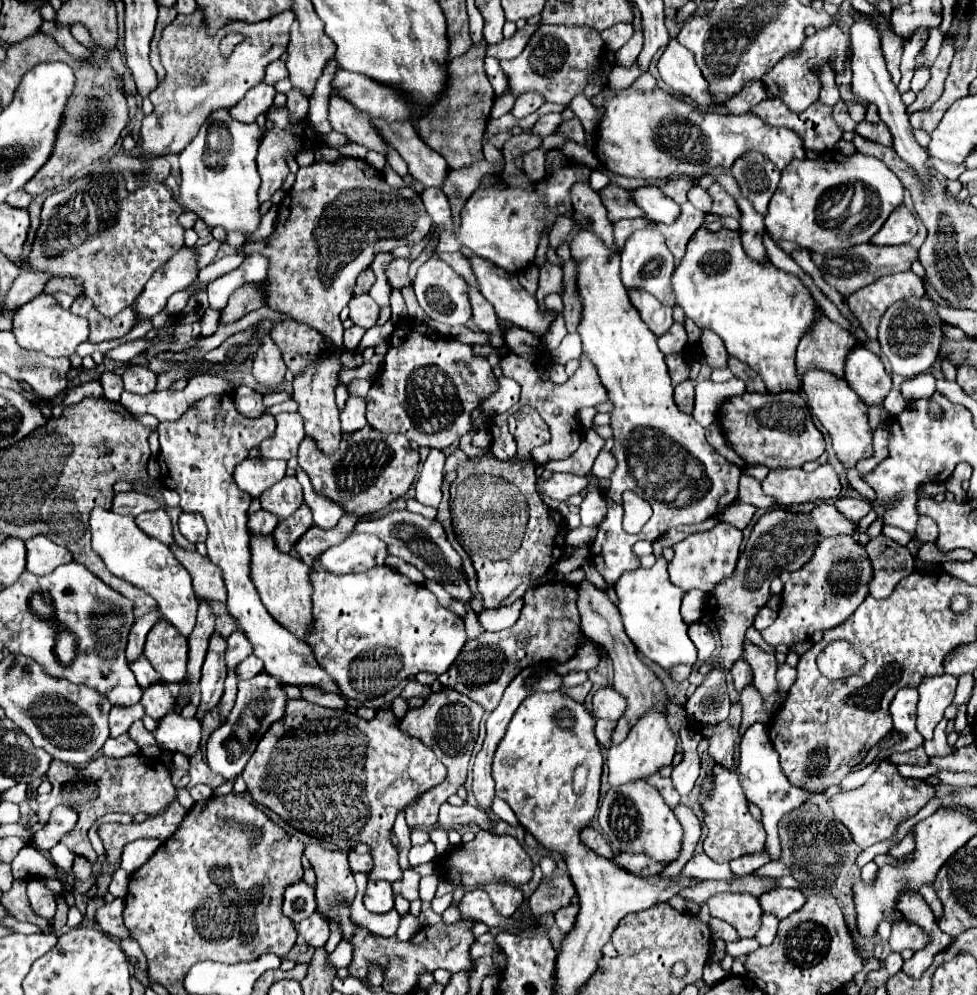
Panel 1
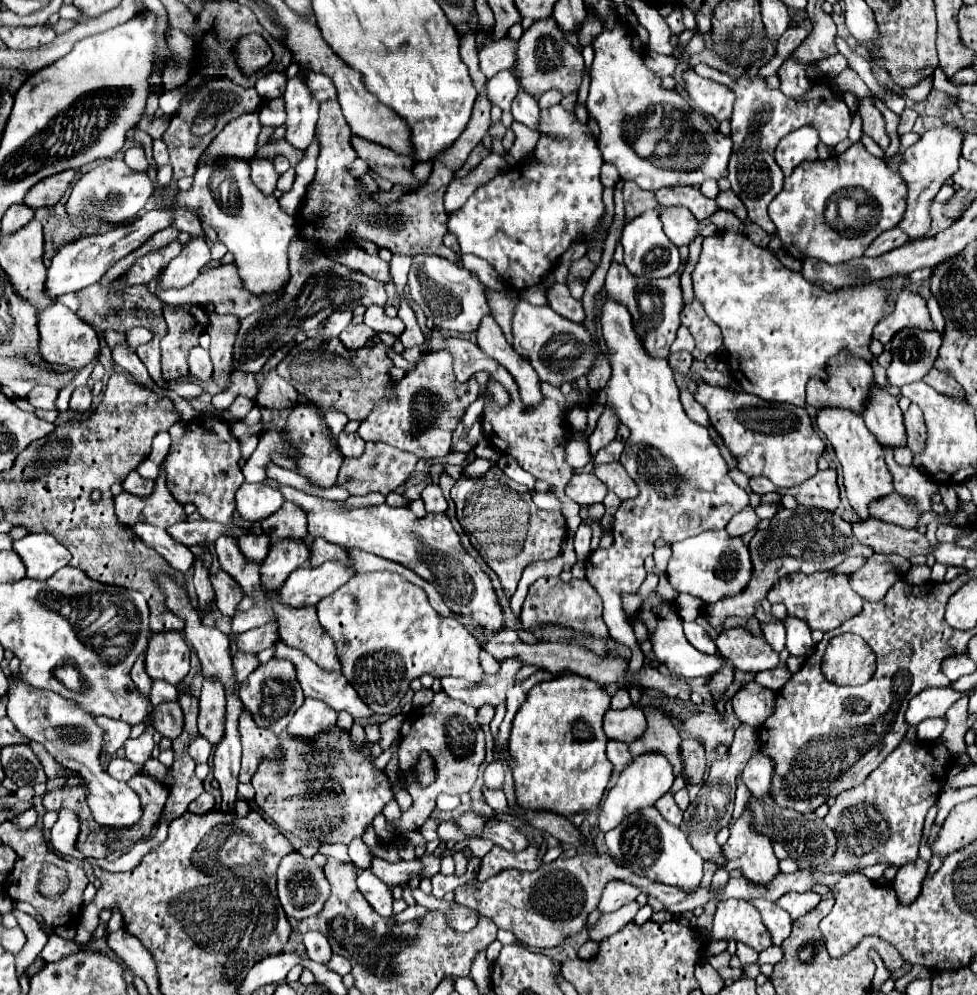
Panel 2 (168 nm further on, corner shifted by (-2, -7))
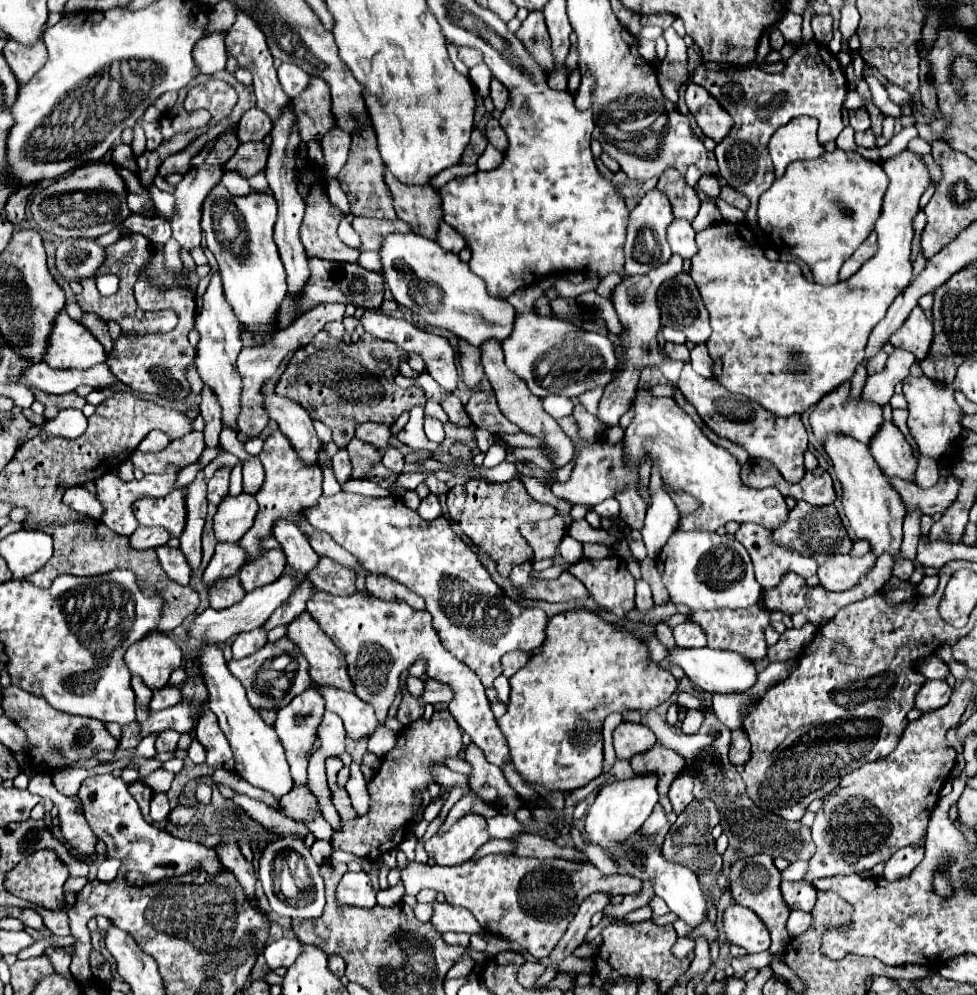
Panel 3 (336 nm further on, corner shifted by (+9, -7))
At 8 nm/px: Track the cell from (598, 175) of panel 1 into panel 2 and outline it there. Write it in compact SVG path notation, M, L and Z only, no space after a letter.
M605 163L603 169L601 169L601 181L605 187L615 187L615 183L619 181L619 175L617 175L617 169L611 167L611 163Z

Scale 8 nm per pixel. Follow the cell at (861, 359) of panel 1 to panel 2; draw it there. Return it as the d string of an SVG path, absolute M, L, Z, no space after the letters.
M875 385L865 403L865 425L877 437L881 445L891 449L907 445L907 431L903 425L903 413L897 405L897 397Z

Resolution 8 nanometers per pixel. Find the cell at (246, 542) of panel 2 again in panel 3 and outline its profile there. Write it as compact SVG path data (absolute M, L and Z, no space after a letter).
M218 543L210 565L204 571L204 581L212 585L216 579L232 577L246 563L246 551L238 543Z

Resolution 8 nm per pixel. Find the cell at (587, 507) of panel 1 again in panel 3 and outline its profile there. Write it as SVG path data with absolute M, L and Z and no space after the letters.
M568 535L560 541L558 551L560 551L562 559L568 561L568 563L572 563L572 565L582 559L582 543L576 541L576 539L572 539L572 537L568 537Z

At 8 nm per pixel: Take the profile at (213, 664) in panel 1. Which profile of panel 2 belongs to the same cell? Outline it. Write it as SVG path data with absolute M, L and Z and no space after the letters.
M211 679L203 681L199 701L199 733L211 745L221 743L221 735L225 733L225 693L221 689L221 683L213 683Z

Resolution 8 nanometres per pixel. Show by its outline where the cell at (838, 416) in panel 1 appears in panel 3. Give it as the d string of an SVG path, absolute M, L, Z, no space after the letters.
M830 433L824 441L824 449L832 459L836 477L842 485L842 505L844 505L844 513L850 521L850 527L854 531L856 537L860 539L868 539L872 553L878 557L882 553L892 553L896 557L896 565L892 569L892 575L896 575L898 579L910 579L912 571L914 571L914 563L908 559L900 559L898 557L898 549L902 543L902 521L906 515L906 507L902 507L902 501L898 499L898 493L886 483L886 477L882 473L882 469L878 467L878 463L874 461L868 445L848 437L848 435L838 435L838 433Z

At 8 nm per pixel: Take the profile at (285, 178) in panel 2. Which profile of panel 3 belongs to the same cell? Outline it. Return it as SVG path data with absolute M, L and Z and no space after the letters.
M286 105L282 115L274 121L270 135L272 135L272 145L270 145L270 157L266 163L266 179L268 179L268 185L270 185L274 199L278 203L278 221L274 227L274 239L276 239L282 263L286 267L288 293L296 297L296 295L300 295L302 287L306 285L306 281L310 277L310 269L308 269L306 251L304 251L302 241L298 237L298 229L302 225L302 217L306 211L306 201L300 195L298 183L296 183L296 161L298 161L298 149L300 149L300 135L298 135L298 125L296 125L296 119L294 119L290 105Z

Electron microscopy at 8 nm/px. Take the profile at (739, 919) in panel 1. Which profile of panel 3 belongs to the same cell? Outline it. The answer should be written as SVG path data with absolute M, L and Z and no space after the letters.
M730 905L724 909L722 927L726 939L734 945L744 947L748 953L766 951L770 945L770 933L762 919L742 905Z

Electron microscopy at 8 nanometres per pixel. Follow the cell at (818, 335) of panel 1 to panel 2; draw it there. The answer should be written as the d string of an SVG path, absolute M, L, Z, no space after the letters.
M839 353L839 357L831 363L827 373L829 373L827 381L819 381L819 379L809 381L807 403L813 405L815 409L819 409L819 407L841 407L841 409L857 411L861 415L865 409L865 399L869 397L869 387L873 387L873 383L875 383L871 365L863 359L849 359L849 357L845 357L845 353Z

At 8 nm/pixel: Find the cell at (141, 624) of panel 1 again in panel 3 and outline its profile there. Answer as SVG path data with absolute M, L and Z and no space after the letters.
M132 675L132 689L136 693L136 717L138 721L142 721L148 715L148 703L152 691L142 683L142 679L138 679L138 675Z

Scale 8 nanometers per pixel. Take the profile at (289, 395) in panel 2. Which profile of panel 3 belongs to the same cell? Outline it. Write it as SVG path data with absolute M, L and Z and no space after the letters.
M270 393L264 397L264 409L268 417L278 423L282 433L288 435L300 459L304 463L318 463L320 439L316 437L308 411L300 403L280 397L276 393Z

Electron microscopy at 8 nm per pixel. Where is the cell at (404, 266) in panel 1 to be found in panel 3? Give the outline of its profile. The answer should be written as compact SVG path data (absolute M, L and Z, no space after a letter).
M304 195L306 215L300 227L300 239L304 243L308 257L340 261L340 263L358 263L360 251L344 245L338 239L340 211L330 207L330 201L320 195Z

